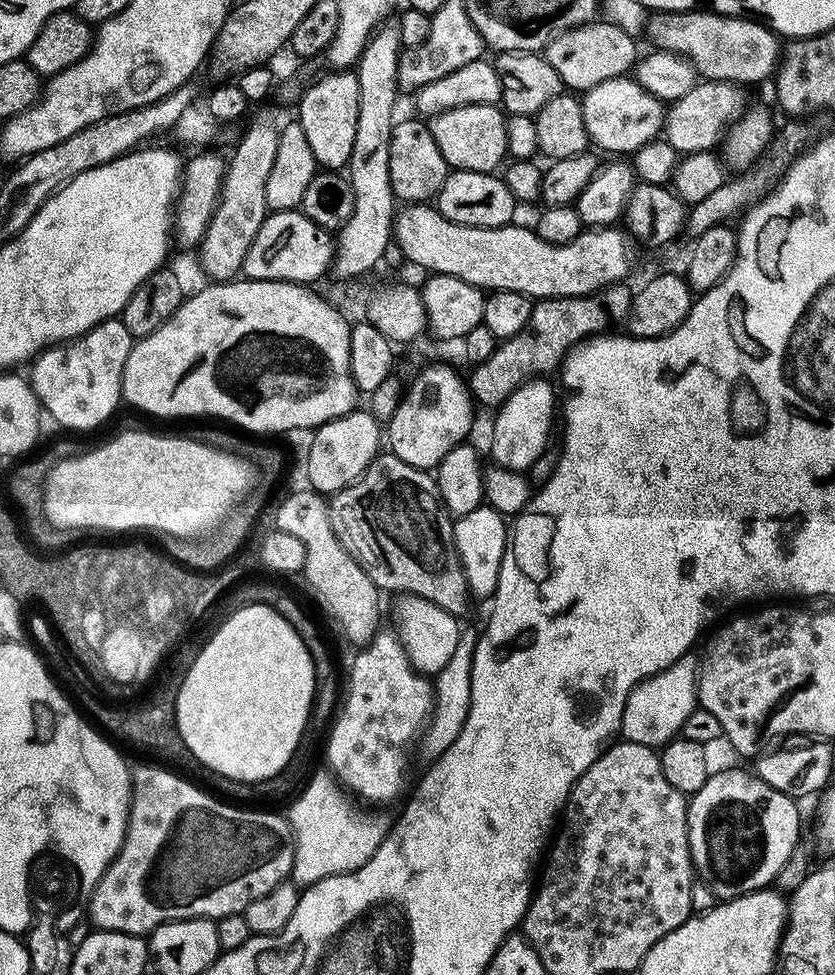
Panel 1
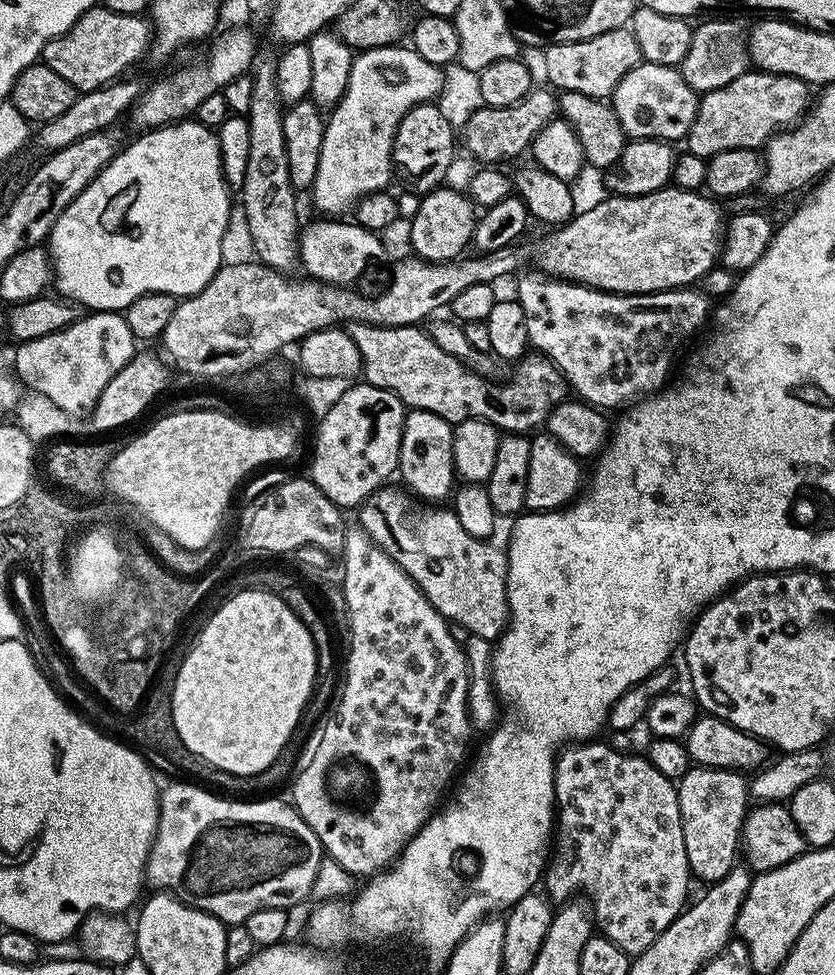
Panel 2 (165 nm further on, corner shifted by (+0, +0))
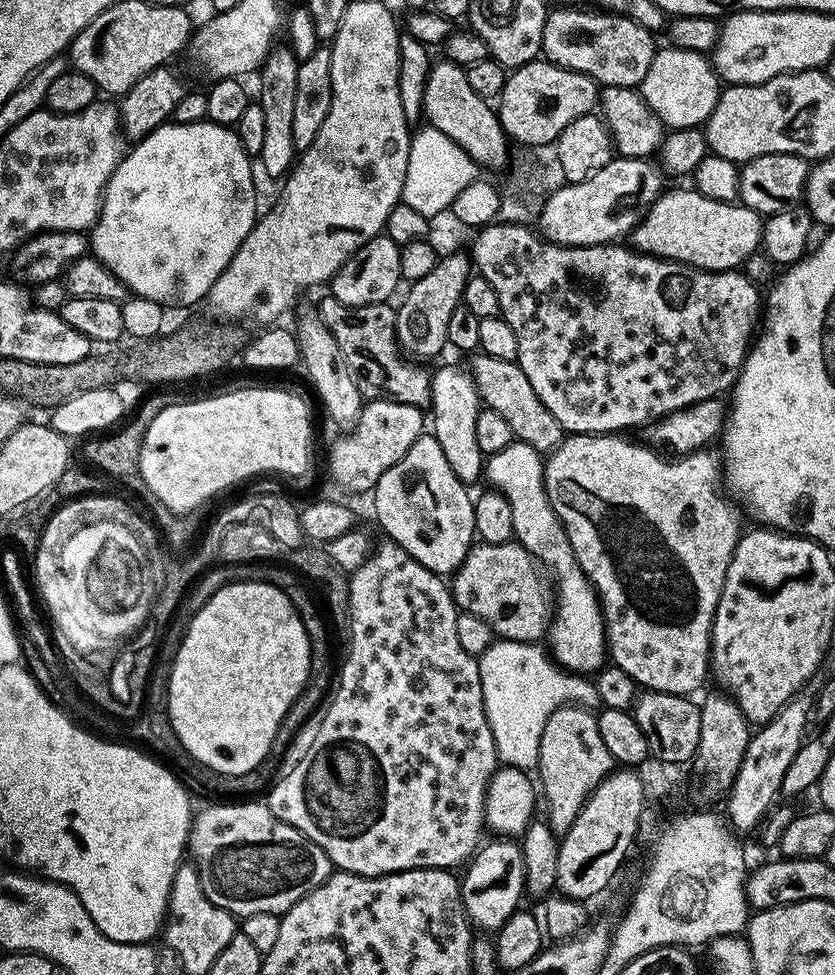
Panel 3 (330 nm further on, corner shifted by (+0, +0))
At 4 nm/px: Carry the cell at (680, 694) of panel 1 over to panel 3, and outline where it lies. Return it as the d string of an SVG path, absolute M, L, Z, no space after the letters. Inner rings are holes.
M496 638L478 656L486 718L494 734L497 757L509 768L532 770L539 765L542 732L546 730L550 716L559 708L575 706L596 710L602 704L600 692L587 675L561 668L540 647L539 643Z

